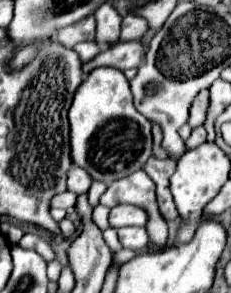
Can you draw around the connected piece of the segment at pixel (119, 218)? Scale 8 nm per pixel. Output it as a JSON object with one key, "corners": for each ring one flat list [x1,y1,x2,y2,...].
{"corners":[[115,205,109,213,109,225,119,229,125,225,145,225,147,213,135,205]]}

